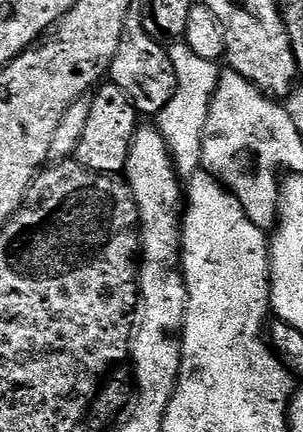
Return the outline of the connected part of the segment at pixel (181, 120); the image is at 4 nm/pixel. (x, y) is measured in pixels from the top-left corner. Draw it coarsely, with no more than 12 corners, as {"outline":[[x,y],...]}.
{"outline":[[185,42],[157,124],[178,171],[200,169],[221,70]]}

